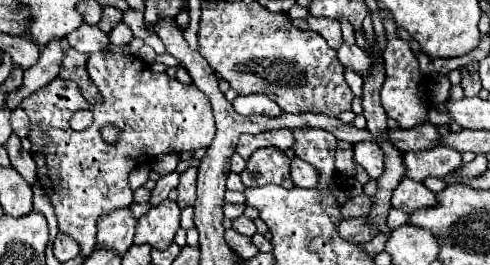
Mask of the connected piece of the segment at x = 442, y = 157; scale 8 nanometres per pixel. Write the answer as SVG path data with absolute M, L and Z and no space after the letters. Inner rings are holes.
M436 146L420 152L404 152L406 176L412 180L424 180L428 176L448 176L462 166L460 152L446 146Z

